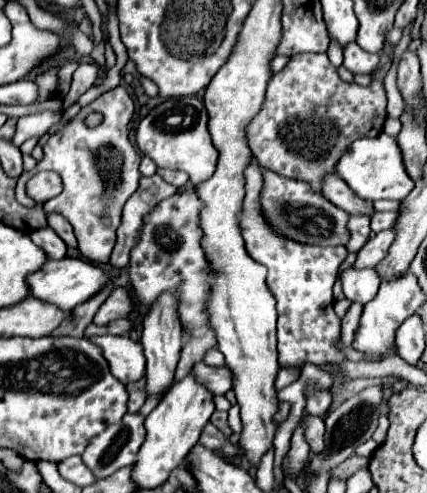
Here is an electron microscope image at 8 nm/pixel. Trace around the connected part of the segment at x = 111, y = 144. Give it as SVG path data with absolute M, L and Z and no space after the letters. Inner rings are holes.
M116 87L100 95L90 105L82 107L80 113L70 123L66 123L60 131L50 135L50 139L44 145L42 161L34 169L24 171L16 185L18 203L22 203L24 207L34 207L36 203L26 195L26 181L38 171L56 171L62 177L64 191L42 205L44 213L46 215L60 213L70 221L82 257L86 257L92 263L108 261L116 241L116 229L122 219L122 207L130 199L130 195L138 189L140 155L136 147L130 143L128 131L128 123L132 121L132 117L134 117L134 103L124 87ZM90 111L100 111L104 115L104 123L100 127L88 129L84 125L84 117Z

